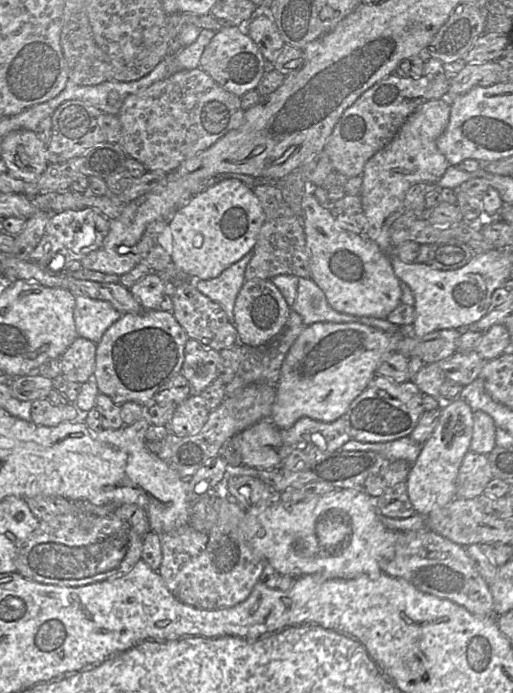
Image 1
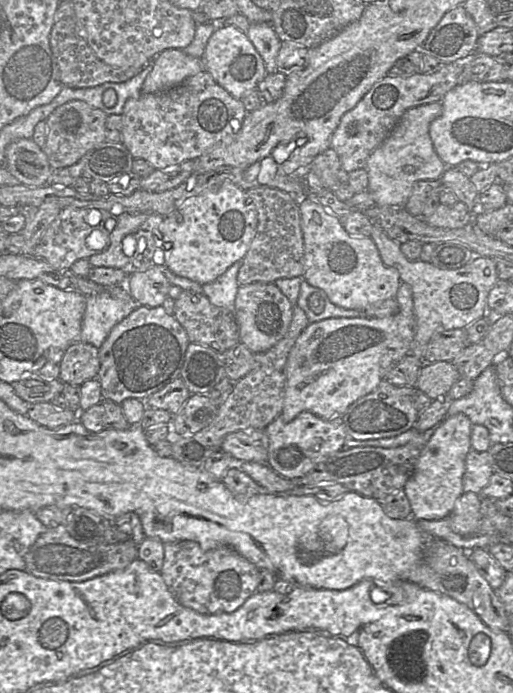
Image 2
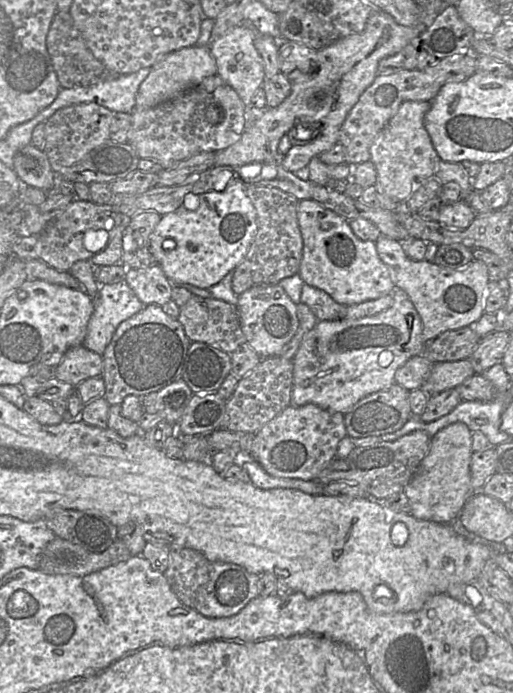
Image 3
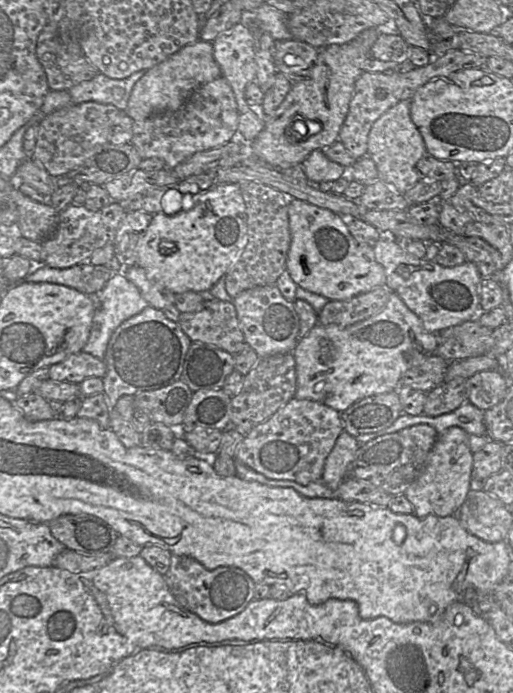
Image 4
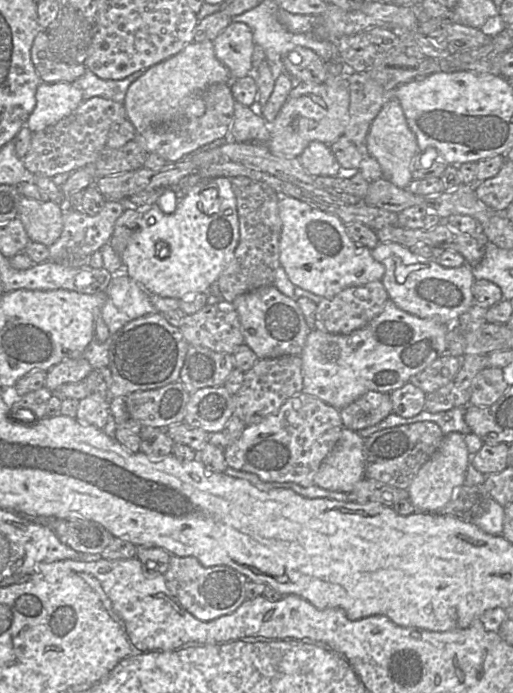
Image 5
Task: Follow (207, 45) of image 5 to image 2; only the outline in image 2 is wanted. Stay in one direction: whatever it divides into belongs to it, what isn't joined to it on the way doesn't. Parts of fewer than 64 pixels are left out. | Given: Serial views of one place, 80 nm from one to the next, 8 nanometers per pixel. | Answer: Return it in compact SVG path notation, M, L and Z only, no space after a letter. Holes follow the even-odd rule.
M166 49L152 60L152 70L142 84L141 93L167 91L202 71L205 69L200 58L192 57L182 49Z

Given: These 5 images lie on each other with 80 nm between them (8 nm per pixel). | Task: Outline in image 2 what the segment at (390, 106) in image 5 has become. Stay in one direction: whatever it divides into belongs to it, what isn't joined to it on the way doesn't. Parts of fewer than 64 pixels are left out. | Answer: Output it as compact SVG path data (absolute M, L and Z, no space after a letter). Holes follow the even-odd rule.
M441 101L408 109L386 139L369 155L366 164L369 181L367 191L373 197L375 206L403 208L415 182L440 180L447 166L433 147L429 126L441 114Z

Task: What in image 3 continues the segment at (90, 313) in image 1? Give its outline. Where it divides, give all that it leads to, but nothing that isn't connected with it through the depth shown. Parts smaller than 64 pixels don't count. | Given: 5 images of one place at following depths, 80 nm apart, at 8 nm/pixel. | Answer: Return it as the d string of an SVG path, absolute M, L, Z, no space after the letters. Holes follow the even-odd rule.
M124 280L100 285L93 302L94 311L81 345L102 356L118 325L145 305Z

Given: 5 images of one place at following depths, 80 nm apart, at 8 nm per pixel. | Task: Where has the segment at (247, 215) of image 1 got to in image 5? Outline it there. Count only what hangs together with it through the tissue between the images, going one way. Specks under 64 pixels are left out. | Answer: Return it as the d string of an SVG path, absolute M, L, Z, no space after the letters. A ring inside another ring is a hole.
M221 176L200 180L183 196L176 198L176 208L170 214L163 212L157 203L140 210L141 224L121 254L124 273L147 293L162 297L181 299L189 294L209 292L209 287L232 260L239 242L237 202L231 179Z

